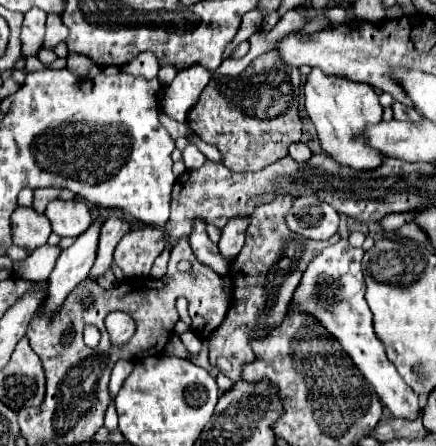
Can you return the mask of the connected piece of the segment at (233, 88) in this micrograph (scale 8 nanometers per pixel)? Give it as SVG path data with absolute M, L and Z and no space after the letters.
M277 62L277 70L257 70L253 66L247 66L239 76L213 76L209 84L203 88L197 104L187 114L187 126L207 144L217 146L223 164L233 172L255 172L265 168L267 164L273 164L275 160L287 156L287 148L291 142L299 142L301 138L301 118L297 112L299 96L295 90L295 84L299 84L299 72L297 68L287 68L281 62Z

